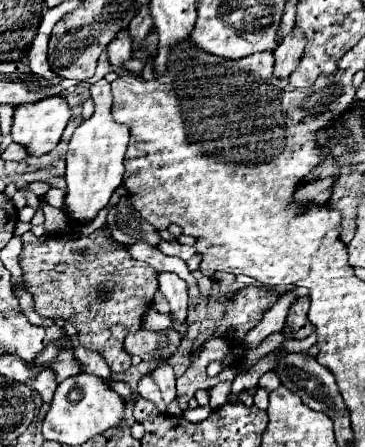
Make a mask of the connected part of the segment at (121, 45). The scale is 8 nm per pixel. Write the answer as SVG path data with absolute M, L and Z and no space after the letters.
M128 26L122 27L108 45L108 56L112 65L121 66L132 57L132 42L128 32Z

